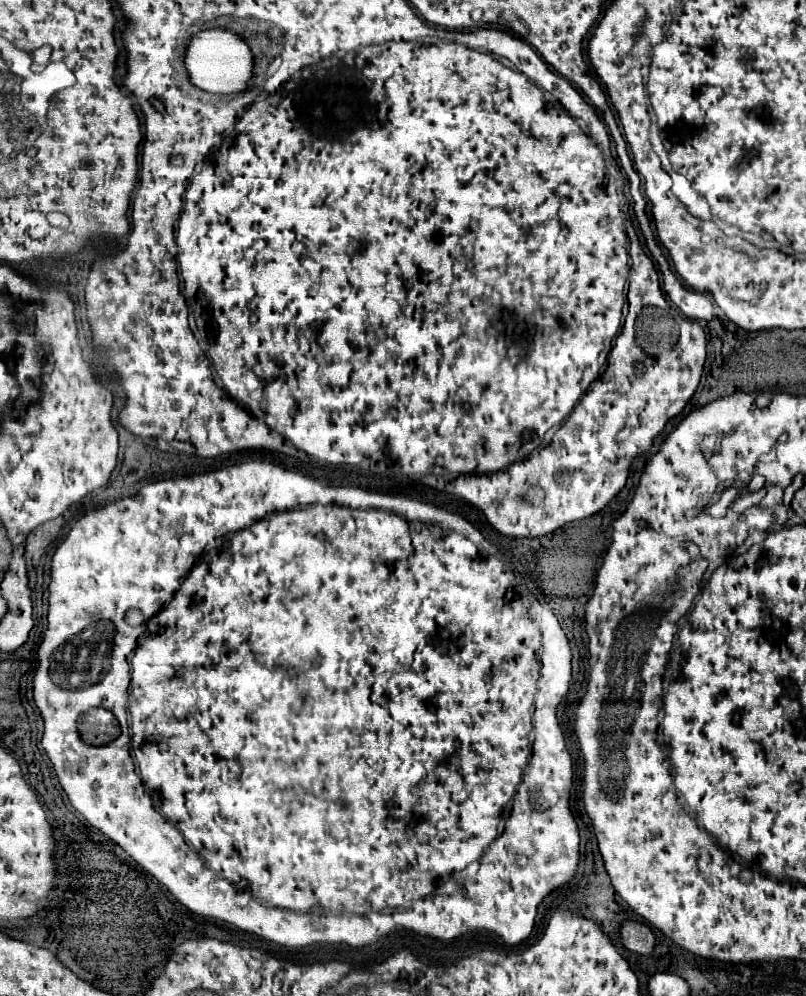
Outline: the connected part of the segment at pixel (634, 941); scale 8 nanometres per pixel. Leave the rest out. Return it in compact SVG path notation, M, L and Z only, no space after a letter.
M627 921L621 927L621 937L623 943L629 951L635 951L639 955L651 955L655 949L655 935L653 931L643 925L643 923L635 923L635 921Z

